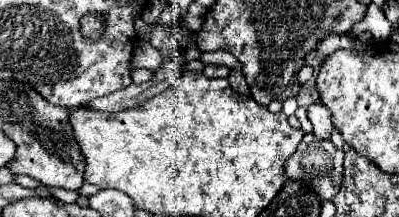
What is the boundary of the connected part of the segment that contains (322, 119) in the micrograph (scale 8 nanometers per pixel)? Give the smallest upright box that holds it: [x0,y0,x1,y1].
[307,103,333,139]

